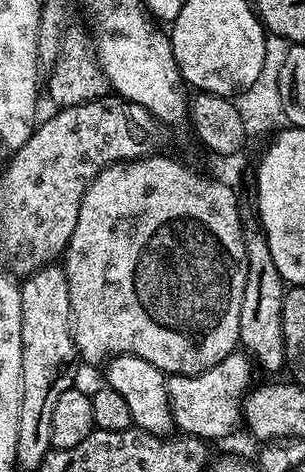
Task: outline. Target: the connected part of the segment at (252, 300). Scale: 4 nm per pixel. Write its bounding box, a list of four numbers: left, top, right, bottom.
[240,216,286,373]

